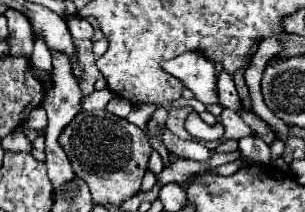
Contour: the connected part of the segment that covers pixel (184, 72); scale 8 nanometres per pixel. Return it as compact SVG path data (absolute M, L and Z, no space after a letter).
M197 52L181 54L163 64L165 72L175 78L181 78L189 90L193 90L195 98L205 102L205 105L218 104L216 91L215 66L211 60L203 58Z

